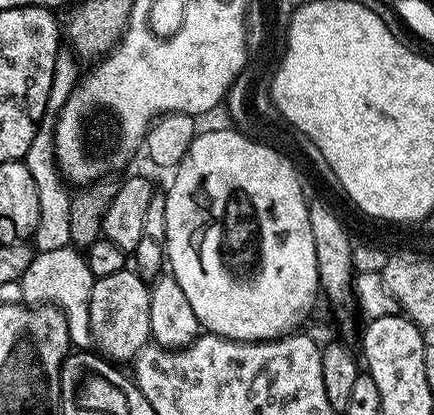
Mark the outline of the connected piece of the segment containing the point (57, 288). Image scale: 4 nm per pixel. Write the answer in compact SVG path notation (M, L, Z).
M72 245L57 250L37 252L29 268L22 275L20 284L24 301L30 305L50 304L58 307L68 318L70 343L79 350L94 345L90 324L90 296L96 277L91 274L88 259Z

